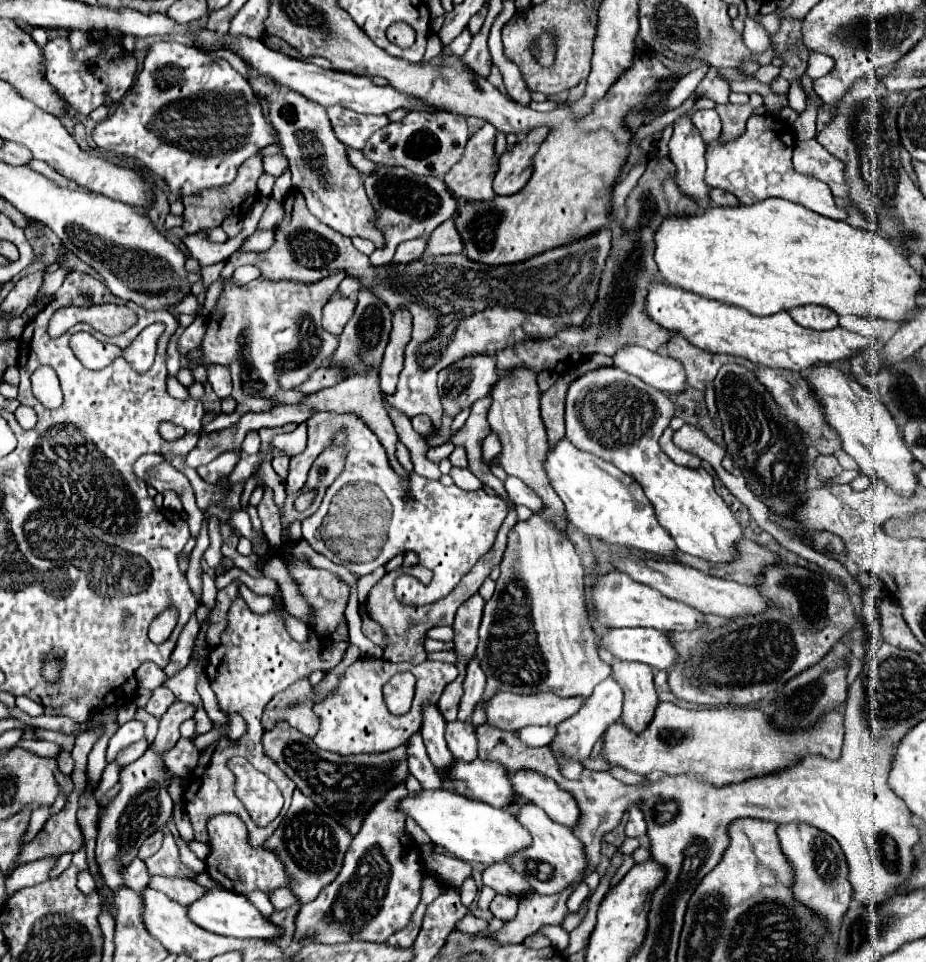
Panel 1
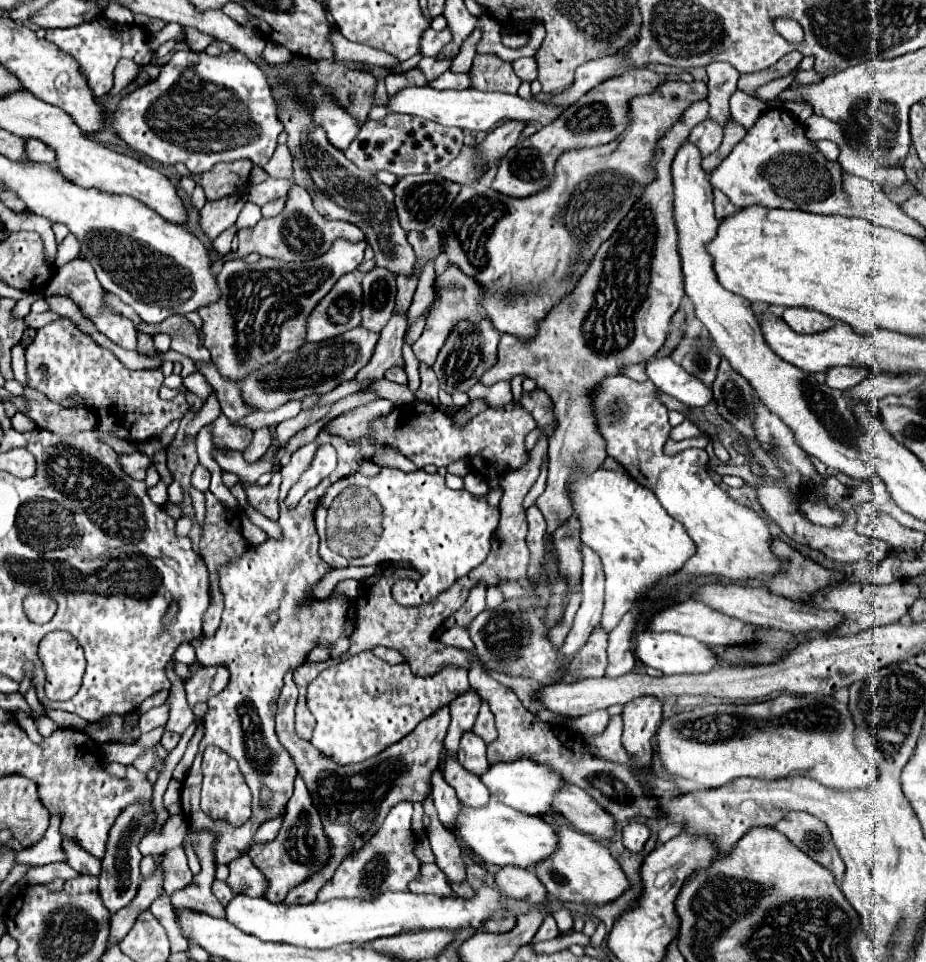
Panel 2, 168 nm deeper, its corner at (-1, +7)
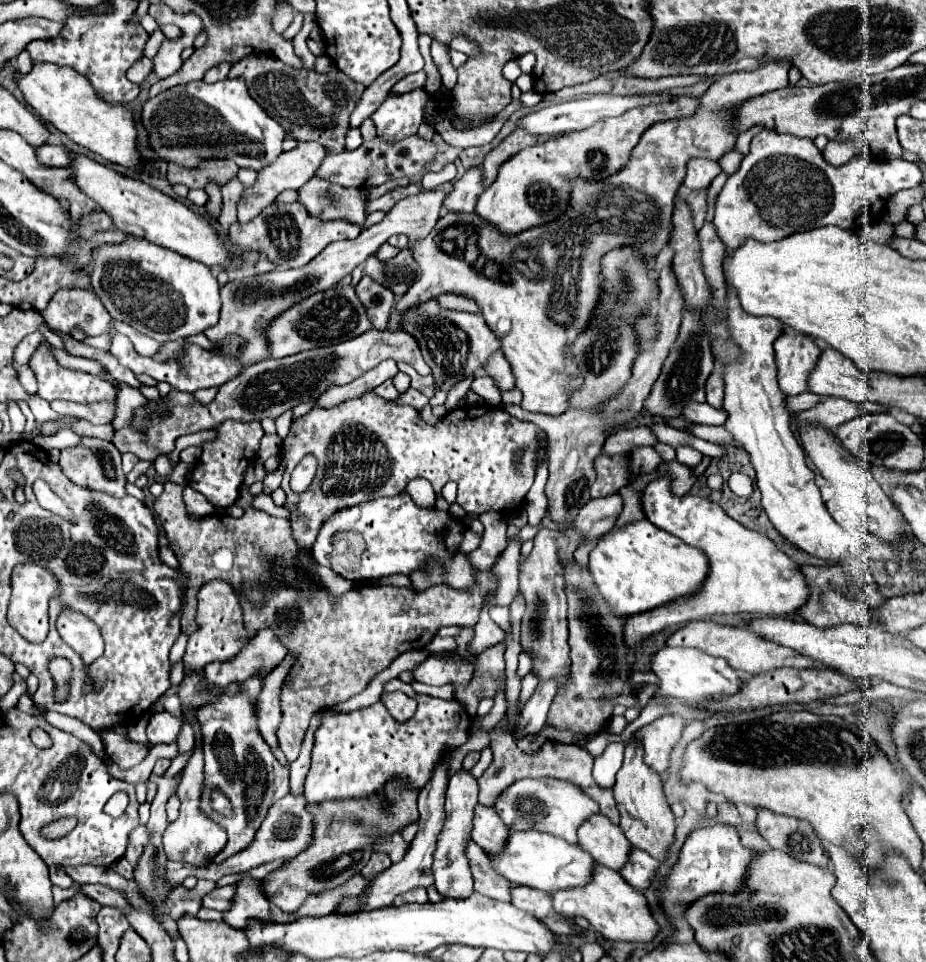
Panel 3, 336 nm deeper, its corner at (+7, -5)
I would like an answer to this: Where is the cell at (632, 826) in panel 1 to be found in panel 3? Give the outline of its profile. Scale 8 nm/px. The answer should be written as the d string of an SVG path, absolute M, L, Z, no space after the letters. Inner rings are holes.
M632 847L632 855L628 855L628 863L618 873L634 889L646 889L654 877L656 867L658 867L658 861L652 859L652 855Z

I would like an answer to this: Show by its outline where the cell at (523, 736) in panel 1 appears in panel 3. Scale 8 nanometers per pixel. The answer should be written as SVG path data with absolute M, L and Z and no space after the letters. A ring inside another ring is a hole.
M610 743L602 755L594 759L594 779L600 787L612 787L616 781L616 771L622 765L624 743Z

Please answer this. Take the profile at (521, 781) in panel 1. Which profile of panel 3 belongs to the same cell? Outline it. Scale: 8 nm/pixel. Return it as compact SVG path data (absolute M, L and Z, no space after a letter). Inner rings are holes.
M592 815L588 823L580 825L578 843L596 859L596 863L614 871L626 863L630 851L630 841L624 837L622 829L604 815Z

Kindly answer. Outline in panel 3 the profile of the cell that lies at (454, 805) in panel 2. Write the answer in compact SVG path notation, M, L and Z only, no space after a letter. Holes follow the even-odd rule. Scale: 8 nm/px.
M468 841L466 855L468 855L470 871L474 877L474 891L478 891L486 897L498 899L498 901L510 901L508 891L510 891L512 883L508 883L508 879L504 879L490 867L490 861L488 861L484 849L480 845L476 845L474 841Z

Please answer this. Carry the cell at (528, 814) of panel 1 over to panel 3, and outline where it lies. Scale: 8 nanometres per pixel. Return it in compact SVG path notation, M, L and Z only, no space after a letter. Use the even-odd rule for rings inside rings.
M596 863L596 871L592 871L592 879L584 887L576 887L576 889L568 889L568 891L554 891L550 895L550 899L552 899L552 907L560 915L566 915L568 919L576 919L576 917L588 919L592 929L596 933L604 935L606 939L646 943L658 931L658 925L650 915L648 901L644 899L644 895L640 891L636 891L634 887L630 887L618 875L618 871L600 867L598 863Z

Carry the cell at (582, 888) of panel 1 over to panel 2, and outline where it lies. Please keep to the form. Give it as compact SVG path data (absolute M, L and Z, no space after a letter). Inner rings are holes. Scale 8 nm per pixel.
M558 909L558 911L554 911L554 919L556 919L556 923L558 923L560 933L566 933L566 931L572 929L572 915L570 915L568 909Z

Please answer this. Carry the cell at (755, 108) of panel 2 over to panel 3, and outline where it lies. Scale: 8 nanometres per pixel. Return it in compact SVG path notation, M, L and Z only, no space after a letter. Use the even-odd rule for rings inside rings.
M734 147L734 149L730 149L730 151L720 159L720 167L722 167L722 171L726 171L726 173L730 175L730 173L734 173L734 169L740 165L740 161L742 161L742 153Z

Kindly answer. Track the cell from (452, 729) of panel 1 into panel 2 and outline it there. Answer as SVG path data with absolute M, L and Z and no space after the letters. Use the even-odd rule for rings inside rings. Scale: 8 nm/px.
M468 733L462 737L460 741L460 751L458 751L458 763L470 771L470 773L476 773L478 777L484 775L488 771L488 761L486 761L486 743L474 735L474 733Z

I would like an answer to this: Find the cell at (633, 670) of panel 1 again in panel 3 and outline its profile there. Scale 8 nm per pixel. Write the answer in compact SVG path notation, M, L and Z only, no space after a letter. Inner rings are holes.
M632 737L626 743L624 749L624 761L622 767L616 775L616 785L614 785L614 799L618 803L620 811L620 829L624 831L626 839L632 843L632 847L648 851L654 859L662 861L668 853L668 845L674 839L674 815L668 807L668 801L662 791L662 781L652 767L644 763L644 747L636 743L636 737Z

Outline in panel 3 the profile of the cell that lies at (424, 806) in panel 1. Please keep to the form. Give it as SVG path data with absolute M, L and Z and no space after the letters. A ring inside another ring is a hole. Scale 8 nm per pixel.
M510 831L502 851L494 855L488 853L488 859L492 869L504 875L512 885L526 885L544 893L582 887L588 883L590 871L594 867L594 859L580 845L570 845L564 839L540 831Z

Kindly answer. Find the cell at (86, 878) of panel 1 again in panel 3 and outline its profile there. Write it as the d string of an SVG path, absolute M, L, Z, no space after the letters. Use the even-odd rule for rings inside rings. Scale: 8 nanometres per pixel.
M58 865L50 867L50 881L52 881L54 885L62 887L62 889L68 889L68 887L72 887L72 885L74 885L74 881L72 881L72 879L64 873L64 869L62 869L62 867L58 867Z

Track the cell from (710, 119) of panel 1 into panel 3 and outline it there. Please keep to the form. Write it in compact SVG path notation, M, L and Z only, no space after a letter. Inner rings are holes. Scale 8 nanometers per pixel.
M690 159L686 167L684 185L688 189L704 189L712 183L712 179L720 173L720 163L712 163L712 159Z

